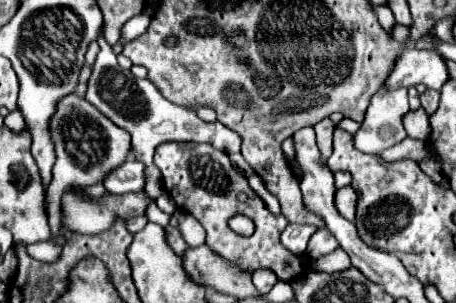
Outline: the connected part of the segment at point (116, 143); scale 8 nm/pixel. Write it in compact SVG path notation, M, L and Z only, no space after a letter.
M70 94L64 100L60 100L56 114L52 116L50 130L52 130L52 140L56 146L56 164L52 170L54 174L52 182L46 188L46 202L48 202L48 223L52 235L56 236L60 233L62 194L72 184L90 186L90 184L102 182L110 170L114 170L128 158L130 136L128 132L112 124L112 120L102 116L92 104L78 98L76 94Z

